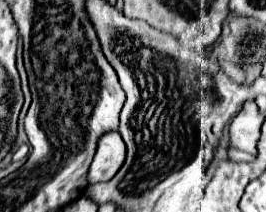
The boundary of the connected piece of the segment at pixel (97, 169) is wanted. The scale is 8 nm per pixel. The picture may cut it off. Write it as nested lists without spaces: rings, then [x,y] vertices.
[[[119,131],[105,133],[99,139],[97,153],[95,153],[93,163],[89,167],[89,173],[87,173],[89,183],[111,179],[111,175],[115,175],[115,171],[119,171],[123,161],[125,161],[125,143],[123,143],[123,137],[119,135]]]

